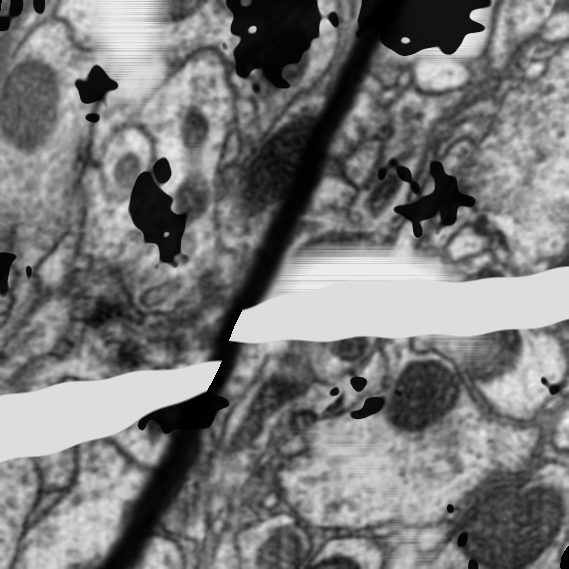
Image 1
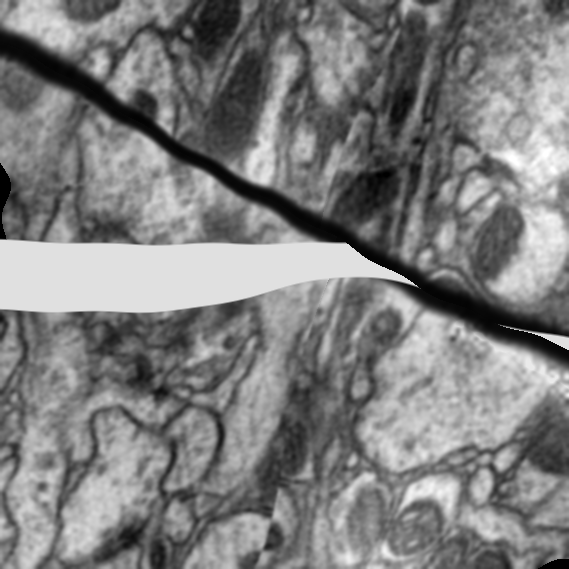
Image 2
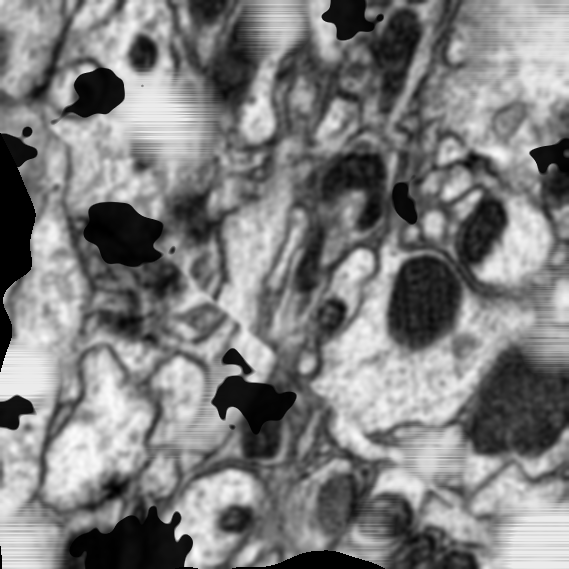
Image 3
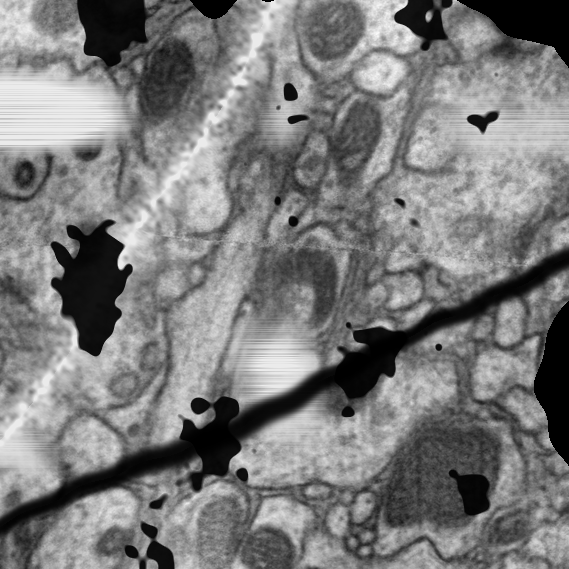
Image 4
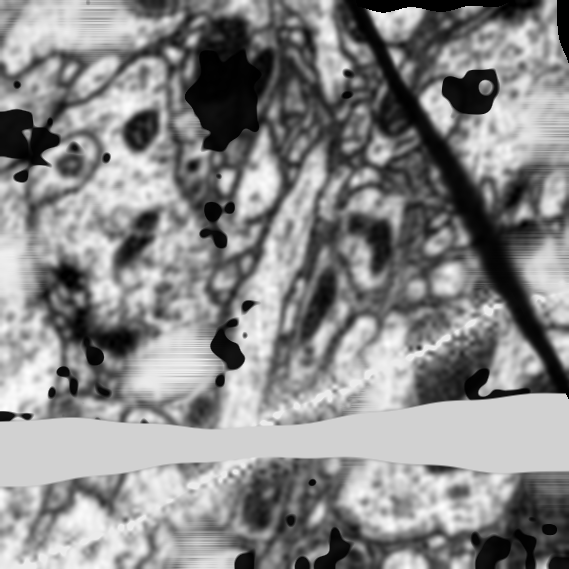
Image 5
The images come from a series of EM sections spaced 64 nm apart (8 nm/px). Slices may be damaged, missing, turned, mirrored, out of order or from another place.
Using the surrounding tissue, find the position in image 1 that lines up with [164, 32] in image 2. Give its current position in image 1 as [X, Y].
[225, 60]

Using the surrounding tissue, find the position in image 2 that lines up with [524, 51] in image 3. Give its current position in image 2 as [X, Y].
[536, 58]

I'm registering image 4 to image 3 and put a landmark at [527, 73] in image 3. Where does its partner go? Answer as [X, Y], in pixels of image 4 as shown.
[486, 186]

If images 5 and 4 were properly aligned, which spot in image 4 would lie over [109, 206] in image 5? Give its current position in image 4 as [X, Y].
[56, 220]

